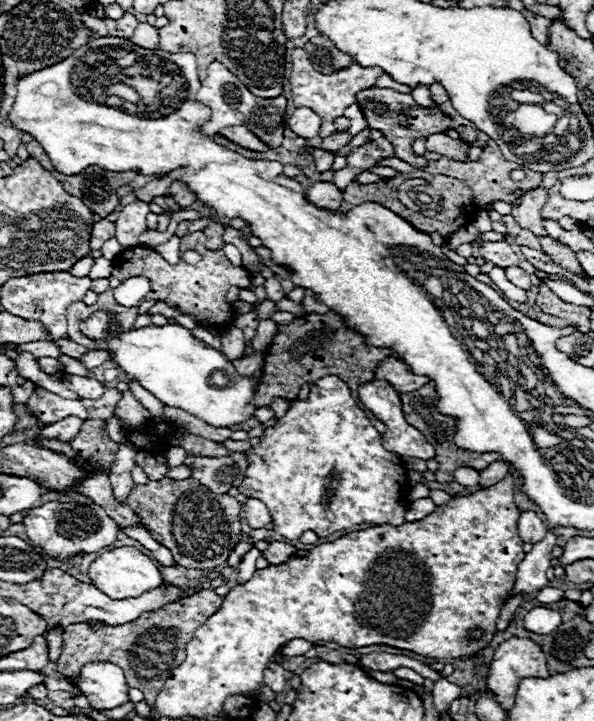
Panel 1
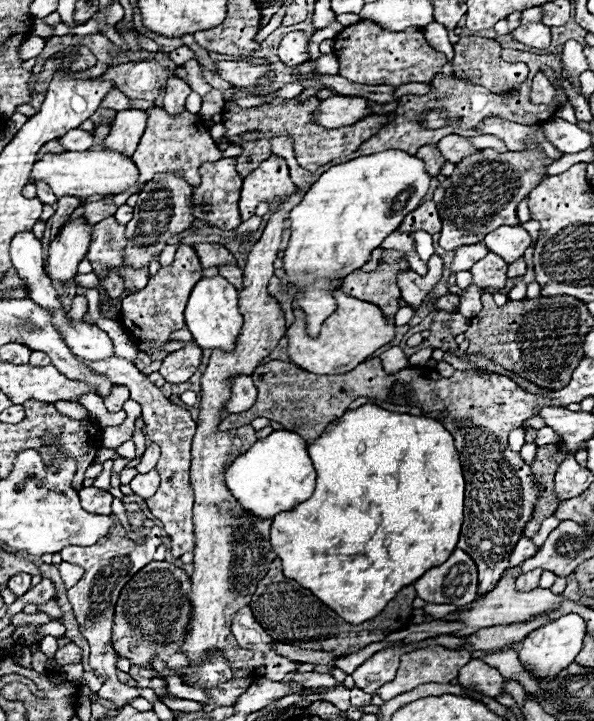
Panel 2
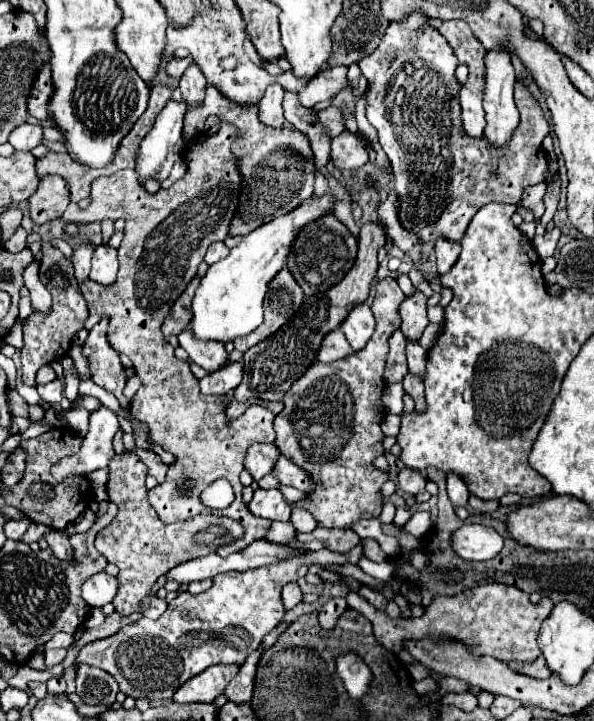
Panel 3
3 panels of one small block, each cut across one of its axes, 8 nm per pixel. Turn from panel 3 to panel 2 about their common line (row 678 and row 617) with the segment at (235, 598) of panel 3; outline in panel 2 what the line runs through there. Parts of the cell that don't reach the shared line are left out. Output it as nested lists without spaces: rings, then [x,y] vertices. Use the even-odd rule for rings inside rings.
[[[150,562],[140,572],[134,574],[134,578],[124,586],[118,602],[116,602],[116,614],[114,614],[114,630],[112,630],[112,642],[114,648],[122,658],[128,658],[132,664],[138,666],[150,666],[152,656],[160,656],[172,672],[178,676],[184,676],[184,684],[206,688],[212,684],[222,684],[224,680],[232,678],[230,662],[222,654],[210,654],[202,666],[190,666],[188,658],[180,652],[182,636],[186,632],[188,620],[190,620],[190,576],[184,574],[184,570],[176,568],[170,562]]]

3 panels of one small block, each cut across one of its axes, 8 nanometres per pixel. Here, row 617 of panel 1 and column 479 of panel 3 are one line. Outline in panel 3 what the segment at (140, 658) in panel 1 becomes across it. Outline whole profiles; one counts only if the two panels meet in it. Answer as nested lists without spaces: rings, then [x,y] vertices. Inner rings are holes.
[[[414,12],[400,22],[390,22],[386,28],[384,38],[380,40],[378,48],[358,62],[364,78],[368,78],[366,88],[366,118],[378,130],[380,146],[392,162],[392,170],[396,176],[396,190],[400,194],[400,222],[404,228],[414,230],[418,238],[424,242],[424,260],[434,246],[438,236],[446,236],[454,242],[460,242],[470,218],[474,218],[480,206],[488,202],[504,202],[504,204],[518,204],[526,186],[544,182],[548,176],[548,160],[542,150],[542,140],[548,136],[550,128],[544,120],[544,114],[538,102],[530,96],[530,92],[516,82],[514,98],[520,110],[520,124],[514,132],[514,138],[508,142],[506,148],[492,148],[488,146],[486,138],[468,138],[464,134],[460,122],[460,104],[458,92],[460,86],[456,82],[454,70],[458,66],[456,56],[444,36],[436,28],[428,24],[428,16]]]

